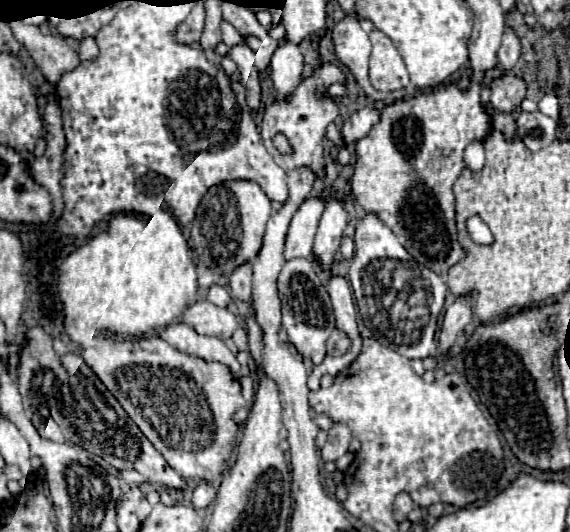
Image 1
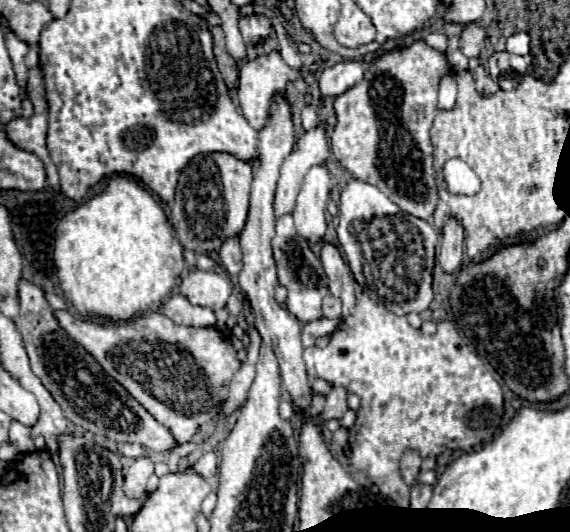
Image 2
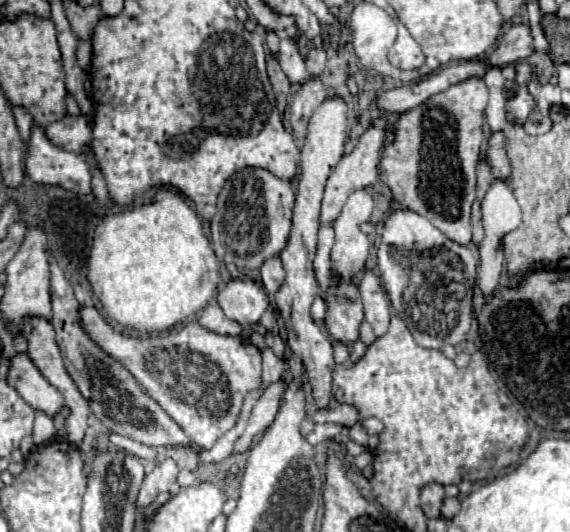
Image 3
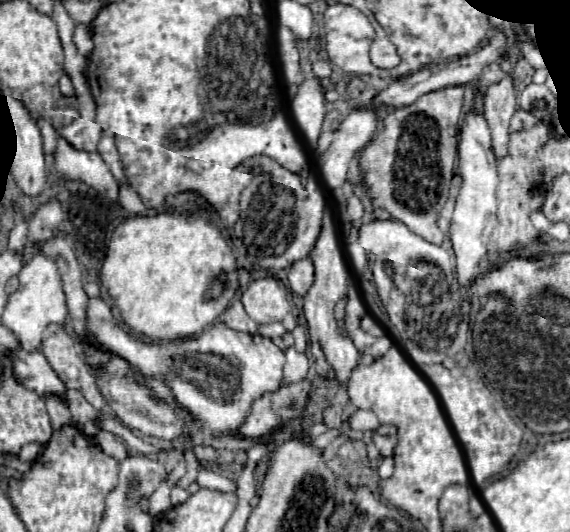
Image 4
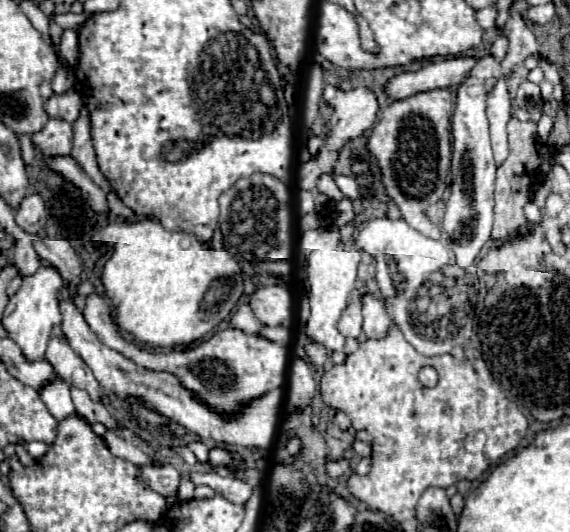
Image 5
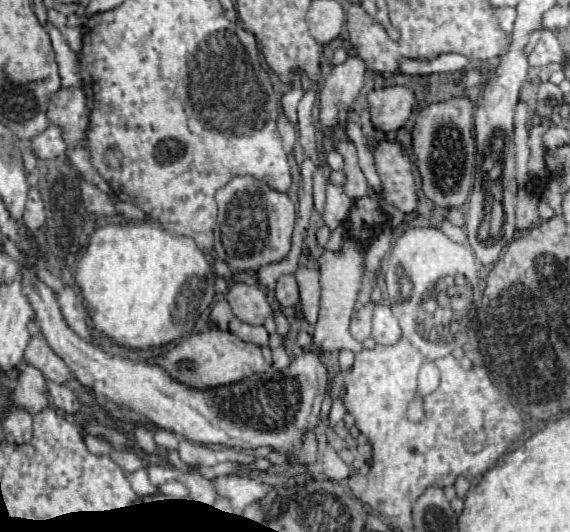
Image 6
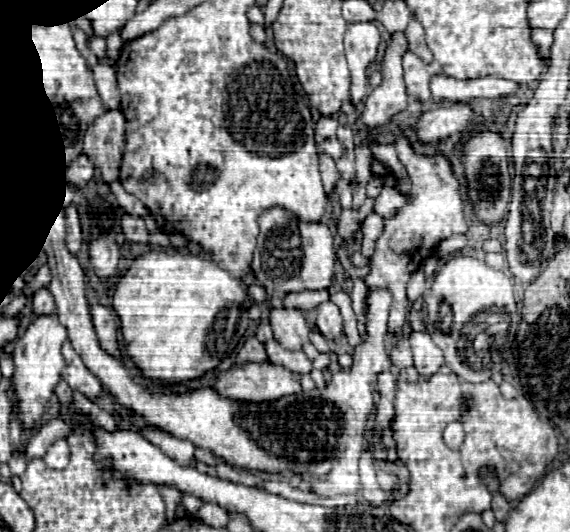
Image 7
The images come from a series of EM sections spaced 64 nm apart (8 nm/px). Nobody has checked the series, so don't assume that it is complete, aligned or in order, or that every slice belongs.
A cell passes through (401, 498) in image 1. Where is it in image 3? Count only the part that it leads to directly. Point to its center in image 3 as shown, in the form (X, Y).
(432, 497)

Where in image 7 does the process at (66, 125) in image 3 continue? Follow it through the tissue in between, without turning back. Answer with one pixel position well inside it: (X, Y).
(80, 172)

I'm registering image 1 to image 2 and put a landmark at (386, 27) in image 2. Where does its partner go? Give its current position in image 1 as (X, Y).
(416, 74)

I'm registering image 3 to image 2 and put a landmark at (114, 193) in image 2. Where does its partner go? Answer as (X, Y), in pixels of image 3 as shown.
(156, 199)

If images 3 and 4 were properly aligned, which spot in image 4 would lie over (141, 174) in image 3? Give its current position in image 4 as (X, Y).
(164, 172)

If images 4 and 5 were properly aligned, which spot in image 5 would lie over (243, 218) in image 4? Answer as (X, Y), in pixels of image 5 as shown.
(221, 221)

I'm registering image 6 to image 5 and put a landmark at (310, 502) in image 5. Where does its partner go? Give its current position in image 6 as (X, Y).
(314, 503)

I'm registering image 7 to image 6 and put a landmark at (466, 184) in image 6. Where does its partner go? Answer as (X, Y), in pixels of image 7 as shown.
(504, 209)

